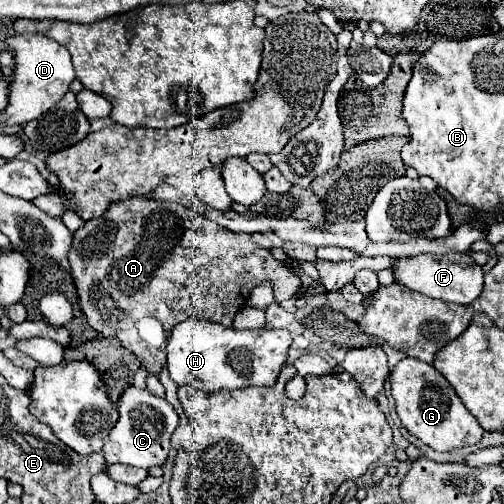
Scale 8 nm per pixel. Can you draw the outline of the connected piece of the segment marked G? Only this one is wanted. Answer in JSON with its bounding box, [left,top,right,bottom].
[389,358,483,452]

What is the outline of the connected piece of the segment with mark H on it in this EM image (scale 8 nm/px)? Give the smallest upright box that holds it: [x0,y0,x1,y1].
[167,318,291,392]

